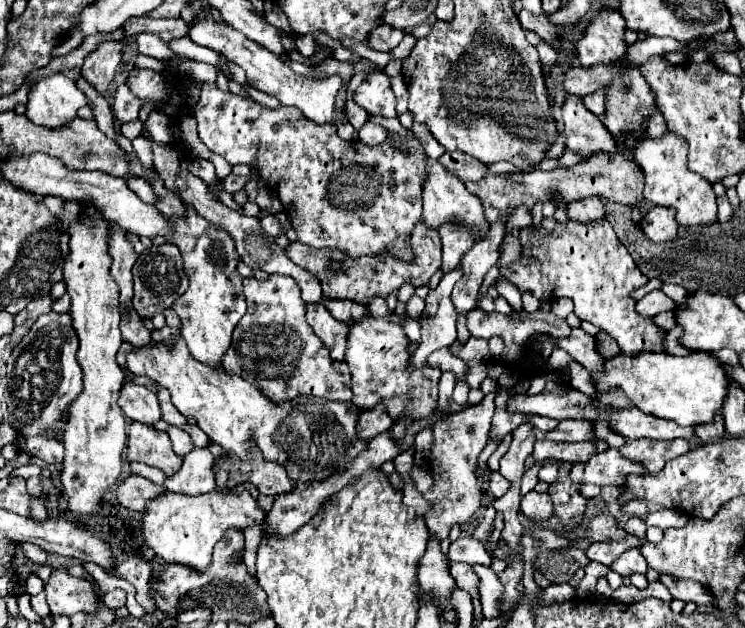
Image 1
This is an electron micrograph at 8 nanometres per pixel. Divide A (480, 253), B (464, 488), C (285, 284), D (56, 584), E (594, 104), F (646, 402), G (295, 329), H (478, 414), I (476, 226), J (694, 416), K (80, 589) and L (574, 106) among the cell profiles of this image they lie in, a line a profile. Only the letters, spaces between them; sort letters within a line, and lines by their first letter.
A
B H
C G
D K
E
F J
I
L

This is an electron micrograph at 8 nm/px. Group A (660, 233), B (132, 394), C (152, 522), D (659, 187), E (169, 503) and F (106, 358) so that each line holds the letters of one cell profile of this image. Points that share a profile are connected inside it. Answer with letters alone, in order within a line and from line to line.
A
B
C E
D
F

